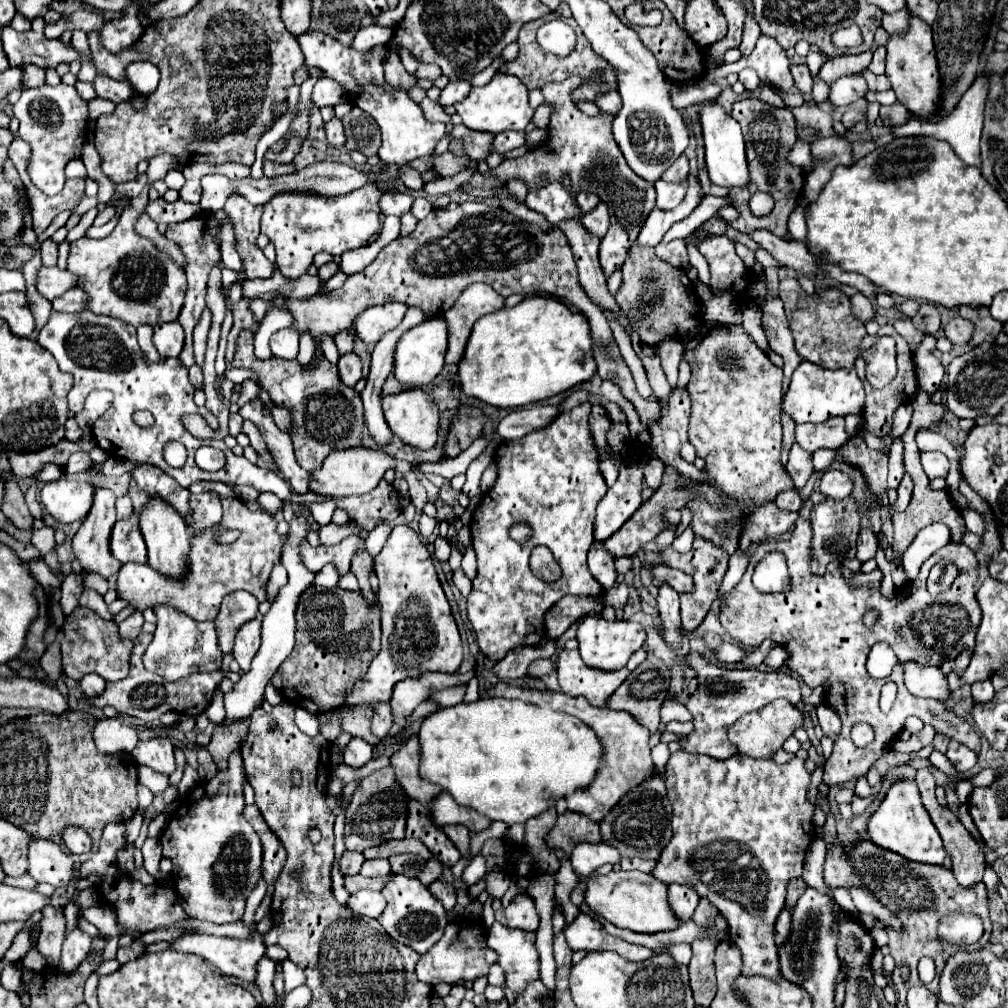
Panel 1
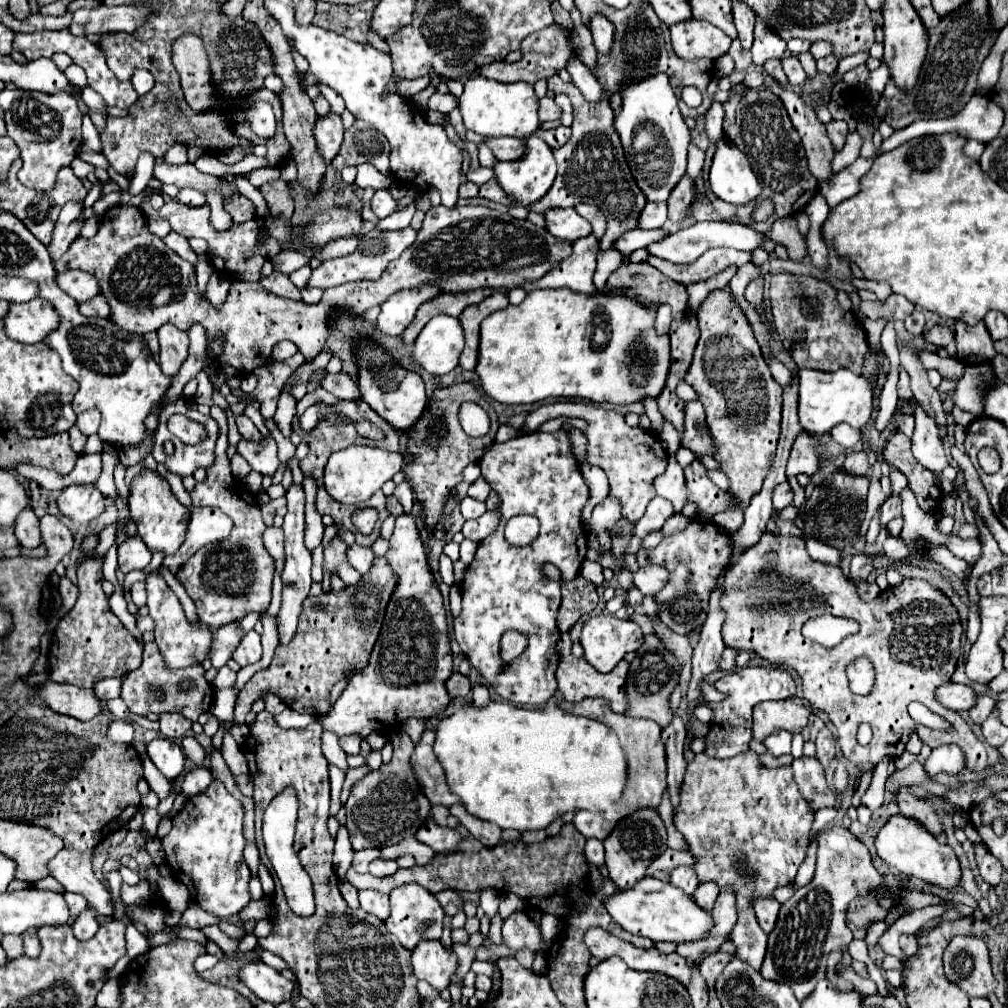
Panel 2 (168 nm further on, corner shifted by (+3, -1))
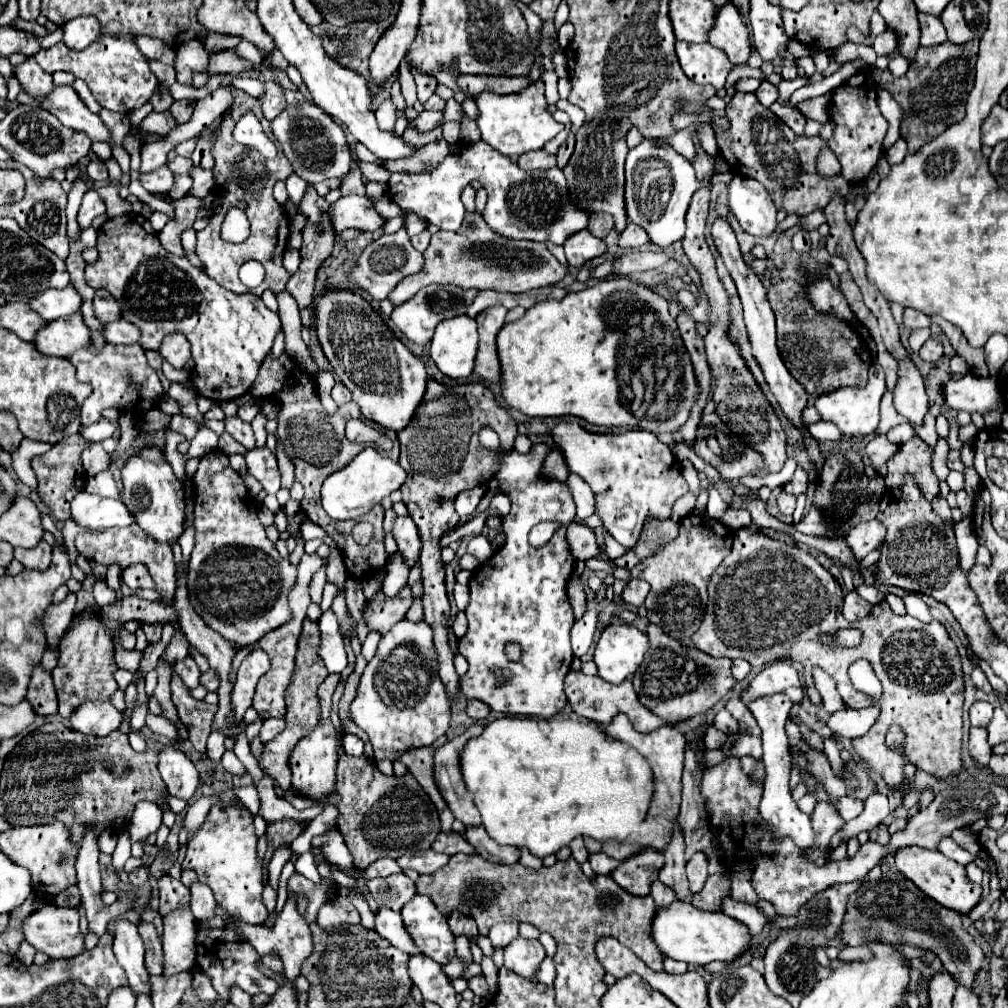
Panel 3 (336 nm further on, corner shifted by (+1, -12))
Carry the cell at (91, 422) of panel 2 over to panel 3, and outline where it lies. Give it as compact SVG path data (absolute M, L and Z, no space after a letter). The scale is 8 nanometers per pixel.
M101 418L99 422L91 424L91 426L85 426L81 430L81 434L89 440L89 442L103 442L105 438L111 438L113 432L117 430L117 424L107 420L107 418Z

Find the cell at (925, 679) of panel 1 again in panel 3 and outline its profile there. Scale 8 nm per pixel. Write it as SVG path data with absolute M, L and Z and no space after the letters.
M975 702L971 706L971 726L987 726L993 716L993 706L989 702Z

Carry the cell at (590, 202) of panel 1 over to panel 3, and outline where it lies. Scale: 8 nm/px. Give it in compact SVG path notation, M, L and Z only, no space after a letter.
M595 212L595 214L591 214L591 224L589 224L587 228L589 228L589 232L591 232L593 236L605 238L607 232L613 228L613 220L611 220L611 216L607 216L605 212Z

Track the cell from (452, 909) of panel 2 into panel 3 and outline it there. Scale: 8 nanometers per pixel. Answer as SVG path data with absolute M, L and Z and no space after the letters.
M455 912L455 916L449 916L449 926L451 926L451 932L455 936L467 936L469 940L473 940L479 932L475 928L475 920L467 918L467 916L461 916L459 912Z

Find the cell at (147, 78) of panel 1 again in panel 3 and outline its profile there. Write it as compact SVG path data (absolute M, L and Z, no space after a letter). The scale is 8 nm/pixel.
M159 86L159 92L155 92L155 96L151 98L151 104L153 104L153 108L157 112L165 112L165 110L171 108L173 98L171 98L171 94L169 94L169 90L165 86Z

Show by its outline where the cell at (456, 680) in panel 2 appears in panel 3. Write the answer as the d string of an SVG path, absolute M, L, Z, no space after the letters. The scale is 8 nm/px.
M469 700L467 702L467 716L473 722L483 722L489 716L489 708L483 702L479 702L479 700Z

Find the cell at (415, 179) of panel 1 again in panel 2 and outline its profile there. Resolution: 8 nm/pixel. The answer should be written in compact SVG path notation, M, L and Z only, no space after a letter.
M373 127L345 129L343 145L337 157L333 159L333 167L337 171L341 171L347 165L361 165L361 163L375 165L377 171L381 171L393 181L393 173L389 169L389 143Z

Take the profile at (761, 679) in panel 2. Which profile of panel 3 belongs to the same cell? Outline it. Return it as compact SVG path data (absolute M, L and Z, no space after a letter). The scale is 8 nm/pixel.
M773 662L765 670L761 670L751 686L743 692L743 702L749 702L753 698L771 696L771 694L787 694L795 704L803 698L803 686L799 680L797 670L787 662Z

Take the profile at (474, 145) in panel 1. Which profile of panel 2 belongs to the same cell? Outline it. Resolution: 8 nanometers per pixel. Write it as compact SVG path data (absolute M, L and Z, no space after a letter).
M499 137L499 139L485 139L485 145L489 145L489 149L493 151L493 155L499 161L511 161L523 155L525 151L525 143L521 139L515 137Z

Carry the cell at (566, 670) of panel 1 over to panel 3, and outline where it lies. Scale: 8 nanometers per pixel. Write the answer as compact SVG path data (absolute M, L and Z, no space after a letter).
M569 672L565 676L565 694L577 716L599 722L599 724L609 724L617 714L625 714L639 732L653 732L661 726L669 726L667 720L661 720L639 702L639 696L633 690L633 684L629 680L623 680L621 684L609 684L609 682L603 682L599 676L587 676L583 672Z

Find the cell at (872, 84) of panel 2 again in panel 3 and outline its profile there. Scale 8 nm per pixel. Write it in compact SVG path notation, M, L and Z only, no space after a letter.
M895 56L895 58L891 58L891 62L889 62L889 70L893 72L893 76L903 76L903 74L909 70L909 64L911 64L909 58Z

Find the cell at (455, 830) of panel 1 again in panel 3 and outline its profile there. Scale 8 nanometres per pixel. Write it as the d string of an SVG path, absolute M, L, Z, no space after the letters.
M417 748L415 752L405 752L401 760L411 768L411 774L415 776L415 780L421 784L421 788L429 794L433 804L439 808L443 832L451 832L451 824L455 818L447 808L447 802L439 794L439 788L433 780L433 754L435 754L435 748Z

